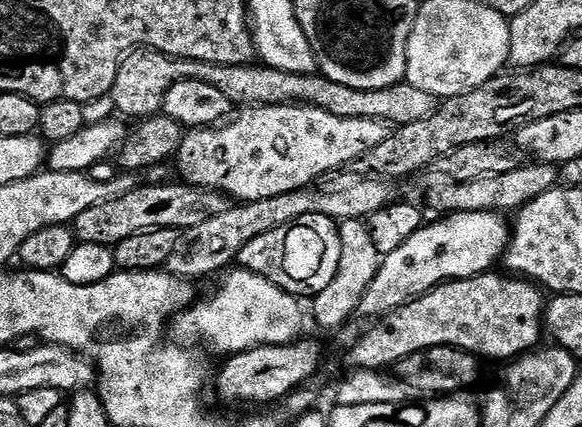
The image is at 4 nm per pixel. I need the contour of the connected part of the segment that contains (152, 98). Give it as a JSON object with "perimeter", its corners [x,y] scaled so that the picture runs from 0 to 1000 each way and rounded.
{"perimeter":[[[234,117],[220,122],[204,150],[189,225],[198,241],[199,265],[206,274],[227,272],[227,283],[232,286],[254,272],[275,269],[284,220],[313,187],[359,192],[373,201],[373,211],[380,211],[380,220],[387,220],[393,239],[412,234],[412,246],[418,248],[527,244],[577,267],[579,274],[641,276],[672,295],[723,286],[723,276],[737,276],[737,267],[744,267],[751,251],[751,230],[744,220],[730,220],[730,211],[716,211],[716,201],[698,192],[662,211],[620,213],[586,201],[584,194],[558,185],[552,173],[507,176],[457,155],[438,157],[431,150],[380,155],[337,141],[304,141],[282,122]]]}

